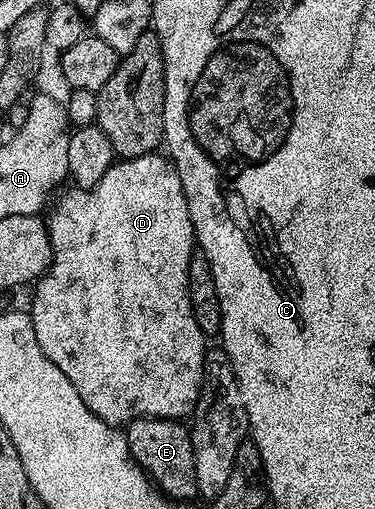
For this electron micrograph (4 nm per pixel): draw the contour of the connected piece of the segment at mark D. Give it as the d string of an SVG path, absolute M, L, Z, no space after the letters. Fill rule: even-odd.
M152 153L116 161L111 164L105 177L97 181L95 187L84 189L72 186L71 191L65 192L56 201L51 216L46 216L45 219L47 232L51 238L51 265L34 284L35 296L31 299L31 307L29 306L33 333L37 333L37 342L41 345L45 357L49 357L49 361L53 361L53 365L57 365L57 369L61 369L61 373L65 373L65 377L73 381L81 401L85 401L85 405L89 405L89 409L111 427L122 428L134 419L186 420L186 415L188 418L194 412L199 391L203 388L203 362L209 350L209 339L203 335L200 326L197 325L197 318L194 317L189 283L189 265L197 247L195 230L189 217L189 205L185 189L181 185L179 170L170 158L160 155Z

